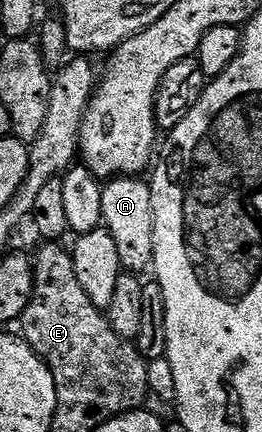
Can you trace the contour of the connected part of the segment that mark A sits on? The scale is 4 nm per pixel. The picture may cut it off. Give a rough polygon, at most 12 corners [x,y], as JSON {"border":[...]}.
{"border":[[149,180],[104,181],[101,222],[122,269],[153,267],[155,210]]}

